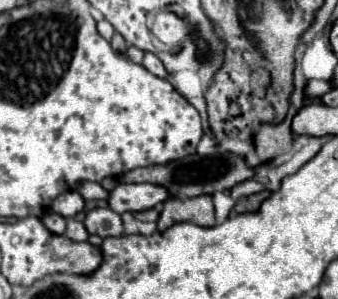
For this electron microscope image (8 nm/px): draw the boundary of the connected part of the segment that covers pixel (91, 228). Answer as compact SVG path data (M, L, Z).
M97 207L97 209L89 211L83 223L85 223L89 233L95 233L103 239L105 237L119 237L123 233L121 217L115 211L111 211L109 207L105 207L105 209Z

